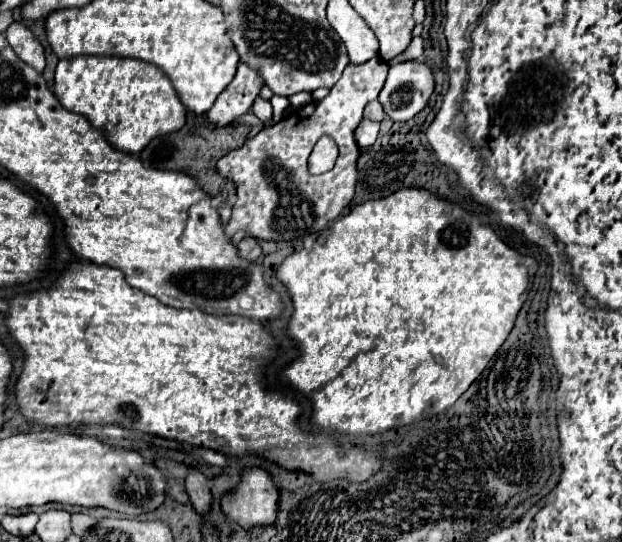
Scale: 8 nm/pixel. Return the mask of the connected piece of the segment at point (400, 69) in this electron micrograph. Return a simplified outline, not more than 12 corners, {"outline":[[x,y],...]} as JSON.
{"outline":[[389,67],[377,99],[389,119],[409,121],[427,105],[431,69]]}

